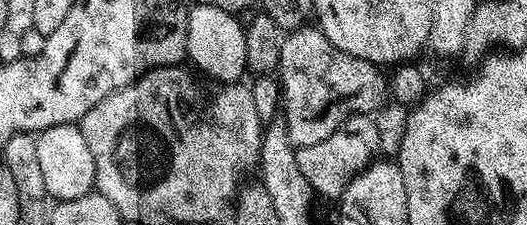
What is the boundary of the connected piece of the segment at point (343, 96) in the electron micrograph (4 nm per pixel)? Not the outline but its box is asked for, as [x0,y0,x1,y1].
[278,25,386,148]

